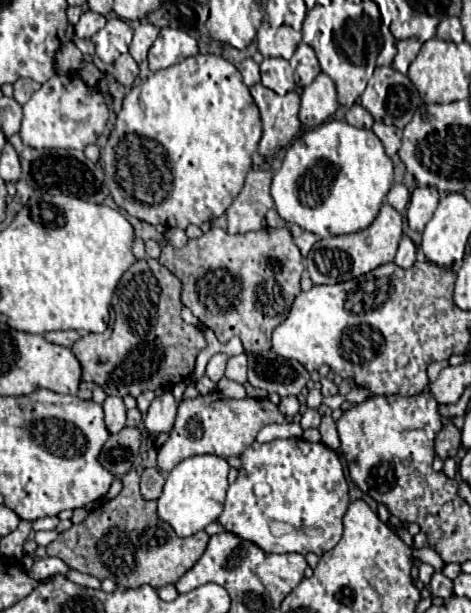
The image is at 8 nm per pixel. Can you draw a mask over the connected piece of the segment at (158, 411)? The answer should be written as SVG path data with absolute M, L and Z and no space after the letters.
M164 390L160 396L156 396L148 408L146 414L146 430L150 434L158 434L158 432L170 432L176 420L176 410L178 404L172 396L172 390Z

